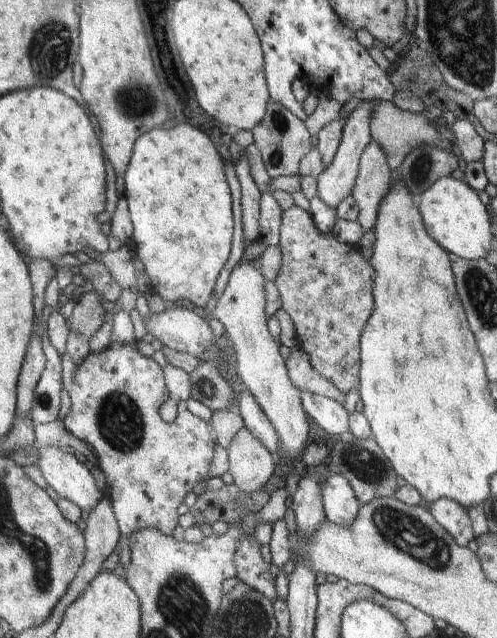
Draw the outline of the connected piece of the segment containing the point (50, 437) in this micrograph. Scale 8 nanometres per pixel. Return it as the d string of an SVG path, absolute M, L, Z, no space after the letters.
M55 419L49 423L39 423L34 426L34 446L39 448L51 447L73 447L76 451L86 456L86 460L94 465L97 464L97 453L92 445L73 435L65 429L64 422Z

